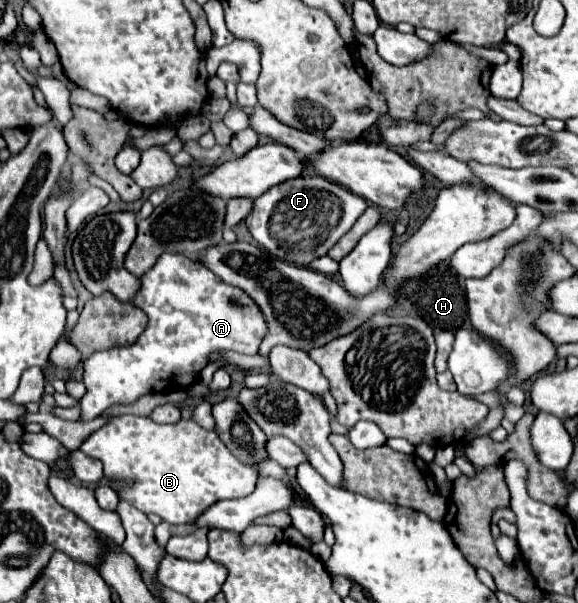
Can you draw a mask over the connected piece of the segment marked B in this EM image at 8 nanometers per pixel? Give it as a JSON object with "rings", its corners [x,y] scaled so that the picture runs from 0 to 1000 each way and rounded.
{"rings":[[[202,690],[192,693],[182,706],[164,713],[140,740],[151,756],[168,760],[182,773],[182,786],[192,793],[202,793],[209,799],[220,799],[227,793],[227,806],[220,803],[220,813],[209,806],[196,806],[206,823],[216,829],[227,829],[234,842],[244,849],[265,849],[275,852],[292,869],[324,869],[337,866],[365,836],[393,826],[417,826],[438,816],[445,799],[445,783],[410,763],[396,743],[379,730],[372,716],[358,716],[355,710],[344,710],[334,697],[310,697],[303,703],[272,703],[261,693],[240,693],[240,690]]]}

